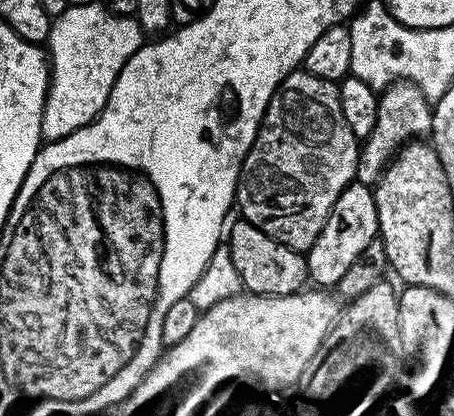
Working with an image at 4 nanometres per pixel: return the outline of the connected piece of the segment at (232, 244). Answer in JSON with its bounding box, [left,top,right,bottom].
[227,218,309,296]

